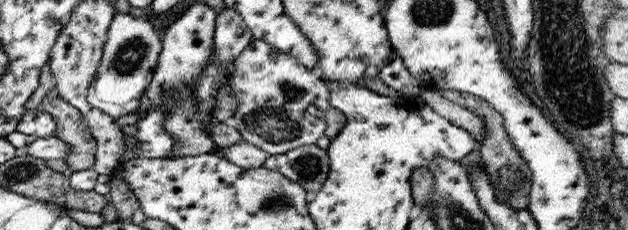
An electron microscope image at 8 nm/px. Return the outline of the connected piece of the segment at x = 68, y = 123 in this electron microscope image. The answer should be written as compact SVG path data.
M52 91L38 107L56 121L54 135L70 145L70 153L65 157L71 171L94 169L96 141L84 124L83 116L75 107L66 103Z

